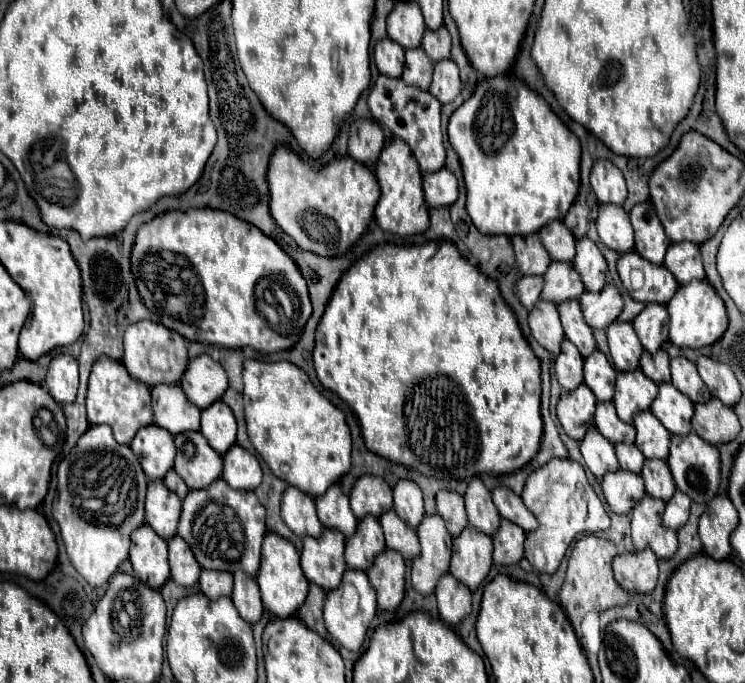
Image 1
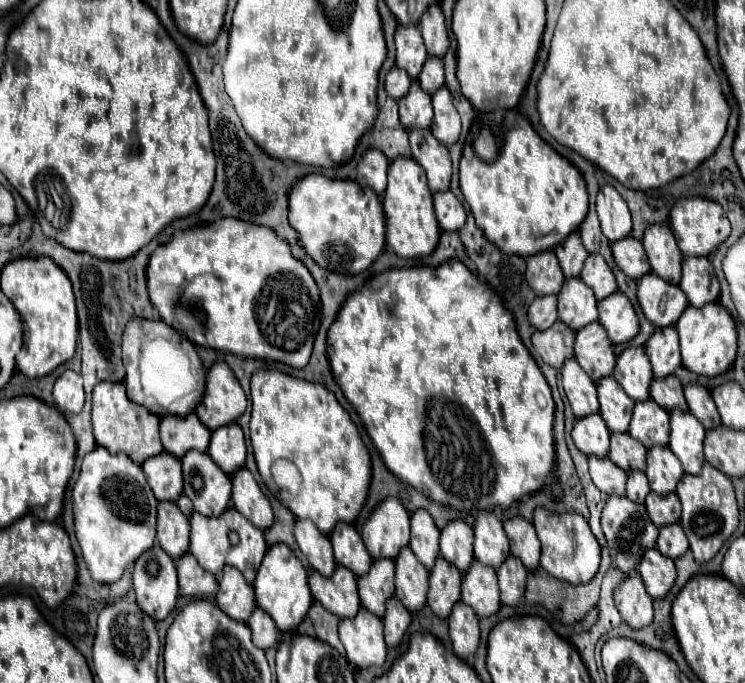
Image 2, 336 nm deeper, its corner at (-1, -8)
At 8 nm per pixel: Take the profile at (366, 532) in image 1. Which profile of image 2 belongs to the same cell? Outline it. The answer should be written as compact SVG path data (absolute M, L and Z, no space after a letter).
M374 561L372 569L358 579L358 593L362 607L370 609L376 617L384 617L386 601L394 597L394 561Z

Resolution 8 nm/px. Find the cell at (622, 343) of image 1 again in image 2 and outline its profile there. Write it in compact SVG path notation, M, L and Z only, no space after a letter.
M630 347L618 357L614 379L634 401L644 401L650 397L650 381L654 379L654 375L642 347Z

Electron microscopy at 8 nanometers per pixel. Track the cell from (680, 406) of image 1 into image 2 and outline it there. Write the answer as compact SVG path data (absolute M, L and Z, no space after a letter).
M676 411L670 413L670 443L668 447L674 451L674 455L680 459L682 467L690 475L698 475L702 465L704 465L704 453L702 453L702 443L704 443L704 427L696 417L688 411Z

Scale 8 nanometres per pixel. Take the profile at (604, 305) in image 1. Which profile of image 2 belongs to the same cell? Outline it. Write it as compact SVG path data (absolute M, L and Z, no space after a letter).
M612 293L598 303L600 323L608 331L612 343L628 343L638 335L638 317L632 303L622 293Z

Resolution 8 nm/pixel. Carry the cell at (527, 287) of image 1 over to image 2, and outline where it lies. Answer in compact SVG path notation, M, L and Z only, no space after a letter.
M556 295L550 297L536 297L536 301L528 309L528 321L534 329L550 329L558 321L558 301Z

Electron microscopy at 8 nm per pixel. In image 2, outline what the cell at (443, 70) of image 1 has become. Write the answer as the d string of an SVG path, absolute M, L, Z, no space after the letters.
M446 87L438 89L432 95L432 103L434 103L434 123L432 123L432 135L452 147L458 137L460 137L460 115L452 103L452 95Z

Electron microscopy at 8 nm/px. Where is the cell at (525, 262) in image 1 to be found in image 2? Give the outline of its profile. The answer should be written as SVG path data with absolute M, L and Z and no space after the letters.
M544 251L544 253L528 257L526 281L538 297L556 295L558 289L562 289L564 279L566 277L558 265L554 251Z

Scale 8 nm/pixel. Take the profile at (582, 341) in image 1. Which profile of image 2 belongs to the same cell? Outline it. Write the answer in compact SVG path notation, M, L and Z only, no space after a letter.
M592 323L576 333L576 361L588 373L590 379L598 381L612 375L616 365L614 345L606 337L606 329L600 323Z

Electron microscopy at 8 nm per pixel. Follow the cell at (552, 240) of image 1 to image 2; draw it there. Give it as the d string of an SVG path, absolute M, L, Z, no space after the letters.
M572 233L564 243L560 243L554 249L554 253L556 253L556 257L560 261L560 267L562 267L566 277L578 277L582 267L584 267L586 257L588 257L586 247L582 245L578 233Z

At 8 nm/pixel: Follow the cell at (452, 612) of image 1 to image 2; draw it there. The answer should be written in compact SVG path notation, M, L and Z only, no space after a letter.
M458 601L452 609L452 615L448 617L448 625L456 657L460 657L462 661L470 661L480 643L476 613L466 603Z

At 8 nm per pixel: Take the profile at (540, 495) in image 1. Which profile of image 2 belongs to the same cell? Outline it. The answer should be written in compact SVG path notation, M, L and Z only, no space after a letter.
M538 507L534 511L534 527L542 545L540 567L546 569L552 577L580 585L580 583L588 583L596 575L600 565L600 545L592 535L588 521L582 515L578 513L554 515Z

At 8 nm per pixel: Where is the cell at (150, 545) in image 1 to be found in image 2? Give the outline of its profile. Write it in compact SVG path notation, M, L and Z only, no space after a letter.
M160 545L150 547L136 559L134 591L138 607L154 621L170 615L178 597L176 565Z

